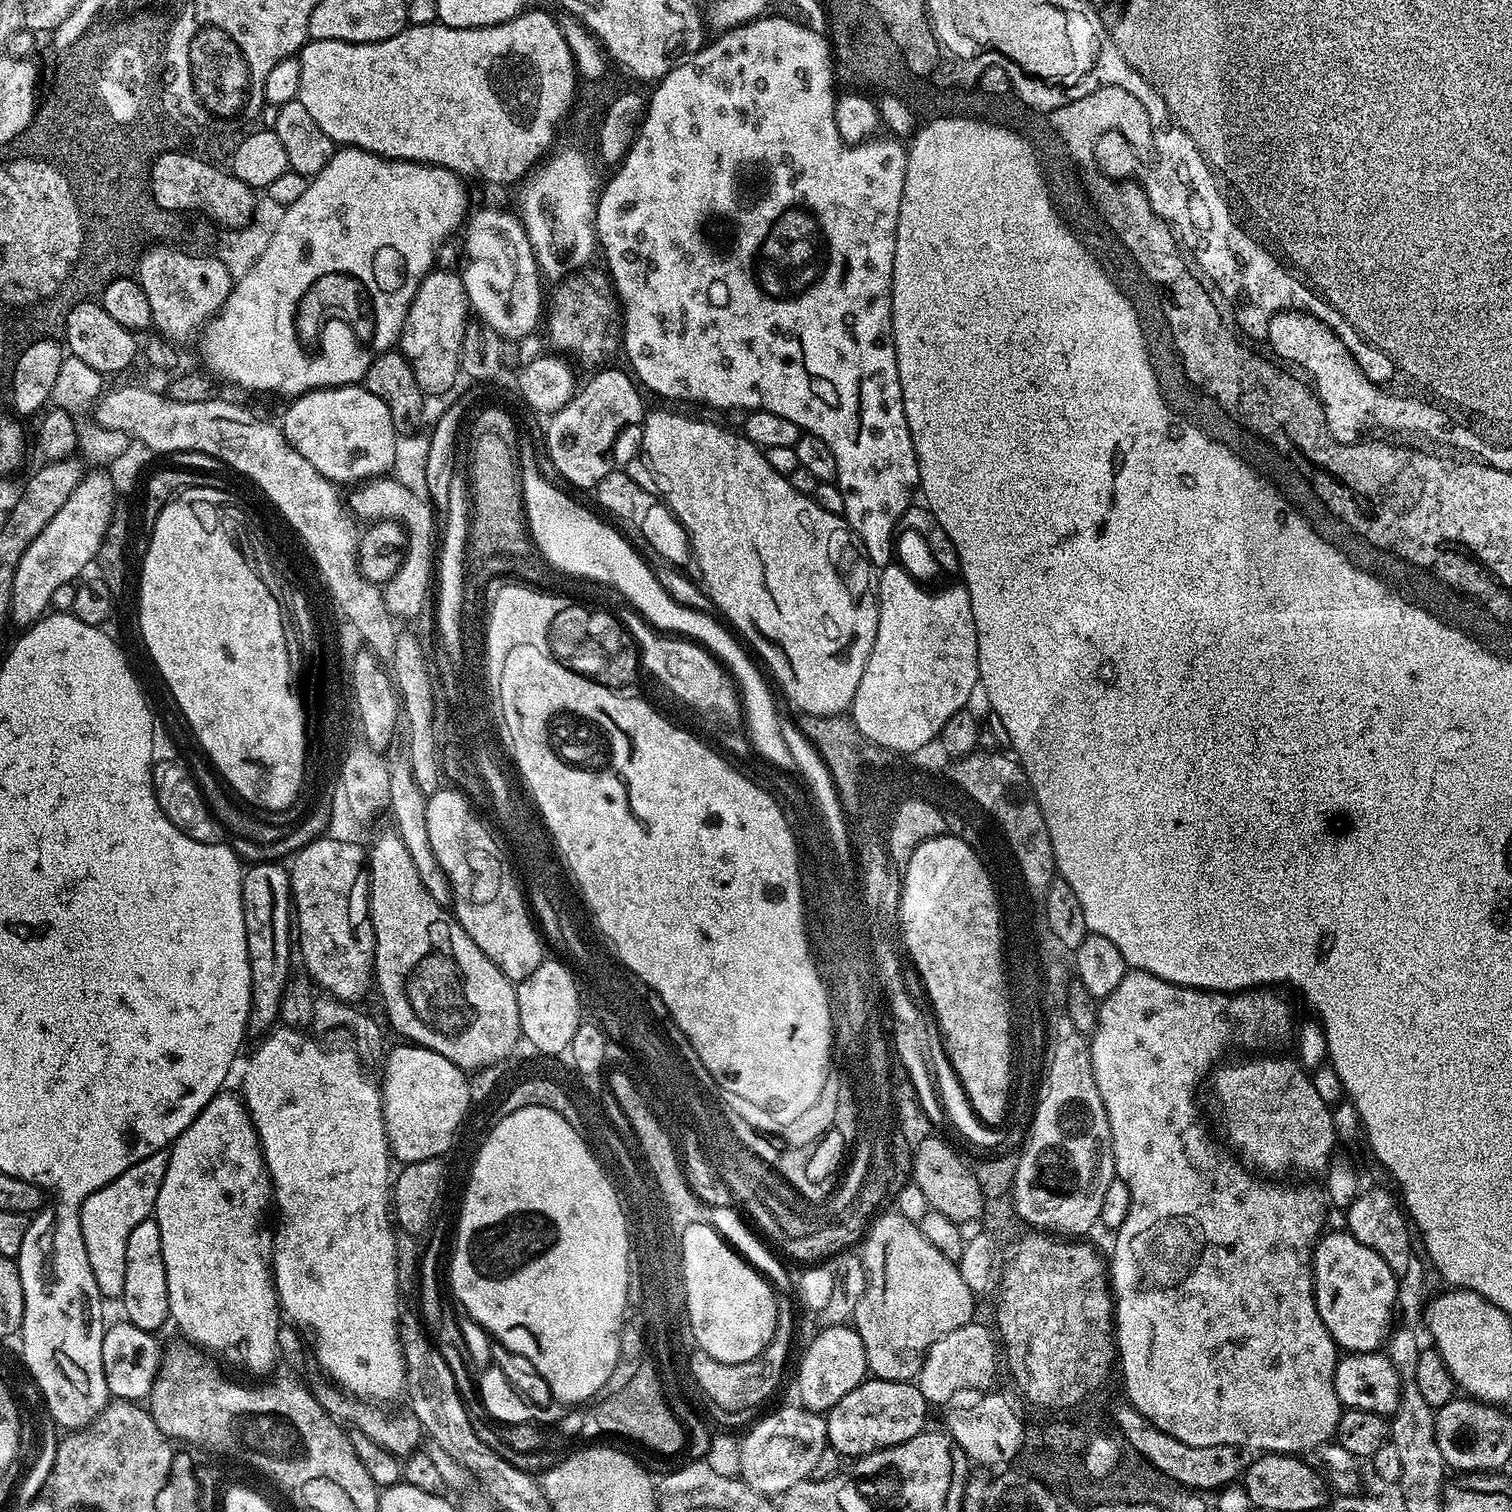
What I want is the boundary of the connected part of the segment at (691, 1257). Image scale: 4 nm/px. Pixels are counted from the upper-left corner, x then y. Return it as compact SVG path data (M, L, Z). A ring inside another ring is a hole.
M709 1224L686 1228L681 1260L695 1347L720 1364L754 1359L774 1338L778 1296L773 1285Z

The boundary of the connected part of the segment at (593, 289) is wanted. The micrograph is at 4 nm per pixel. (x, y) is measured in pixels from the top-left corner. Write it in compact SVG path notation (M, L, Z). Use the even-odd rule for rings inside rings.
M592 266L585 267L583 270L577 270L575 272L569 273L568 276L563 278L555 285L556 288L552 292L552 301L547 301L546 304L546 324L548 320L548 336L550 339L552 339L552 344L557 353L563 354L565 357L571 358L573 361L574 359L577 360L580 364L600 364L596 366L604 366L609 363L608 360L611 358L612 355L615 354L615 352L619 353L622 348L622 305L616 295L616 289L607 273L607 271L600 270L600 272L595 272L594 269L592 269Z

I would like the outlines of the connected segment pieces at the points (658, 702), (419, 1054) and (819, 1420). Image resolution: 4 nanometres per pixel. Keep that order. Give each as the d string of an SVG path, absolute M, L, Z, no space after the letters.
M631 596L608 598L608 608L600 610L610 610L612 614L620 610L628 622L624 628L626 646L620 646L620 654L624 654L626 648L634 652L634 688L624 695L626 699L644 705L673 730L686 730L698 742L715 746L718 758L740 762L748 756L764 756L745 745L744 726L750 726L750 718L748 710L740 710L740 698L734 688L734 684L742 684L734 668L724 656L710 648L707 640L684 629L656 624Z
M400 1042L391 1052L392 1049L383 1061L382 1079L389 1147L401 1165L422 1162L423 1156L432 1156L432 1152L448 1148L448 1136L452 1136L452 1128L465 1122L466 1114L470 1112L470 1080L465 1069L429 1048Z
M794 1404L782 1408L762 1419L746 1436L741 1439L739 1452L739 1477L754 1489L767 1496L780 1496L790 1487L812 1476L813 1468L822 1450L828 1446L827 1419L817 1412Z

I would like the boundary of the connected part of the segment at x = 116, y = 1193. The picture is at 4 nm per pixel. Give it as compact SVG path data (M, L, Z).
M163 1148L142 1162L134 1162L130 1170L118 1174L114 1182L94 1190L78 1210L78 1226L82 1230L82 1242L98 1282L98 1290L105 1297L123 1293L126 1274L126 1241L138 1222L149 1219L156 1211L158 1190L162 1190L162 1178L166 1178L169 1149Z

